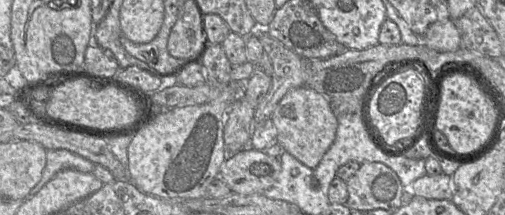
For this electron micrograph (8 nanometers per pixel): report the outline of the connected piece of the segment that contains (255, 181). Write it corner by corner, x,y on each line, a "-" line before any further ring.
248,146
228,154
220,168
219,177
232,193
251,195
263,194
275,183
280,172
281,163
278,158

